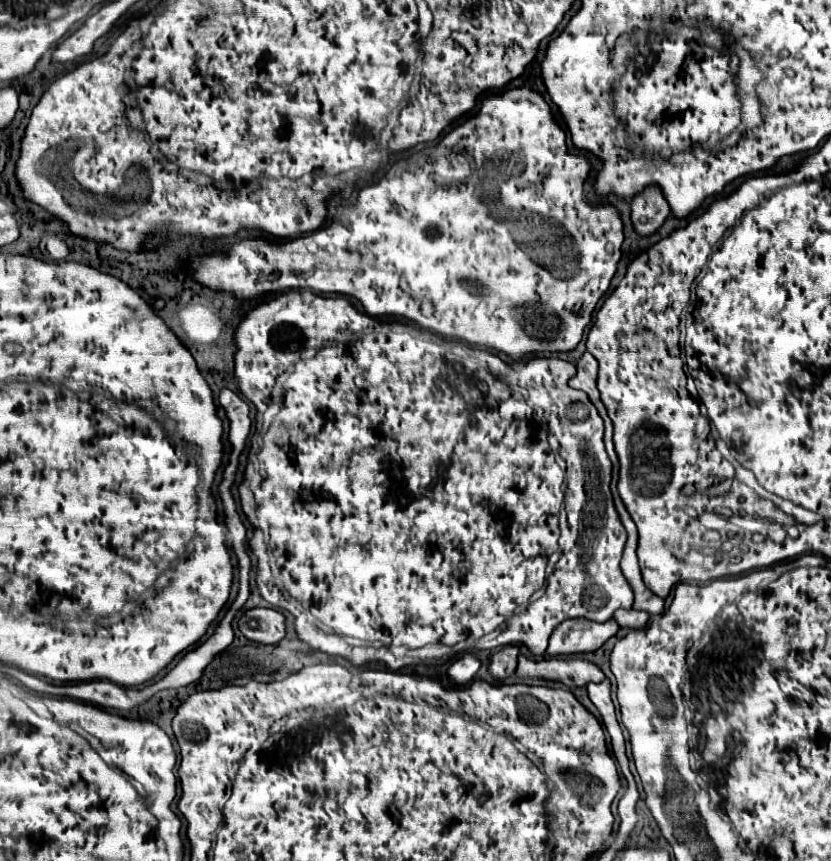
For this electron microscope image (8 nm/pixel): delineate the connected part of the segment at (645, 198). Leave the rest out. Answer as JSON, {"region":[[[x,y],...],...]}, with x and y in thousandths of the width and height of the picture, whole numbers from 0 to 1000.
{"region":[[[780,215],[761,229],[761,259],[768,273],[785,273],[806,250],[806,238],[794,217]]]}

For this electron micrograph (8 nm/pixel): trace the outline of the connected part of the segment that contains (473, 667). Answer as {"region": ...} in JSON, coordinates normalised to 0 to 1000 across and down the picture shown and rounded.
{"region":[[[561,758],[561,761],[556,761],[554,765],[549,765],[544,772],[542,772],[542,777],[539,777],[539,786],[546,791],[546,793],[551,793],[551,796],[561,796],[561,793],[566,793],[570,786],[573,786],[573,779],[578,777],[578,765],[573,763],[573,761],[568,761],[568,758]]]}

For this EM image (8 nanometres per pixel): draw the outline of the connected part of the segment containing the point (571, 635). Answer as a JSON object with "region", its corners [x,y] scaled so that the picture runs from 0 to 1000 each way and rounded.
{"region":[[[691,719],[676,721],[671,731],[667,731],[662,740],[662,749],[657,754],[659,761],[686,761],[686,758],[705,758],[724,751],[734,740],[744,735],[744,724],[739,719],[729,724]]]}

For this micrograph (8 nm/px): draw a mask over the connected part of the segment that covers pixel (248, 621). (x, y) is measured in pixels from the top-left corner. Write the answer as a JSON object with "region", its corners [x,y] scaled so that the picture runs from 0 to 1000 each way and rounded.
{"region":[[[306,705],[289,717],[286,728],[298,742],[330,749],[344,738],[344,717],[325,705]]]}

